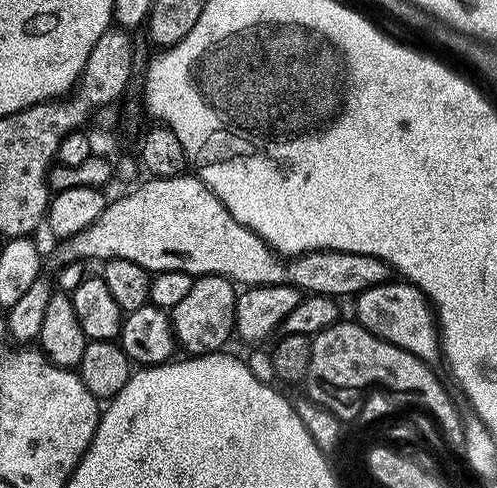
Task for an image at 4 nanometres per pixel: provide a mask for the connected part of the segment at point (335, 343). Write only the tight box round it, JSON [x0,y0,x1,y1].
[304,320,466,443]

